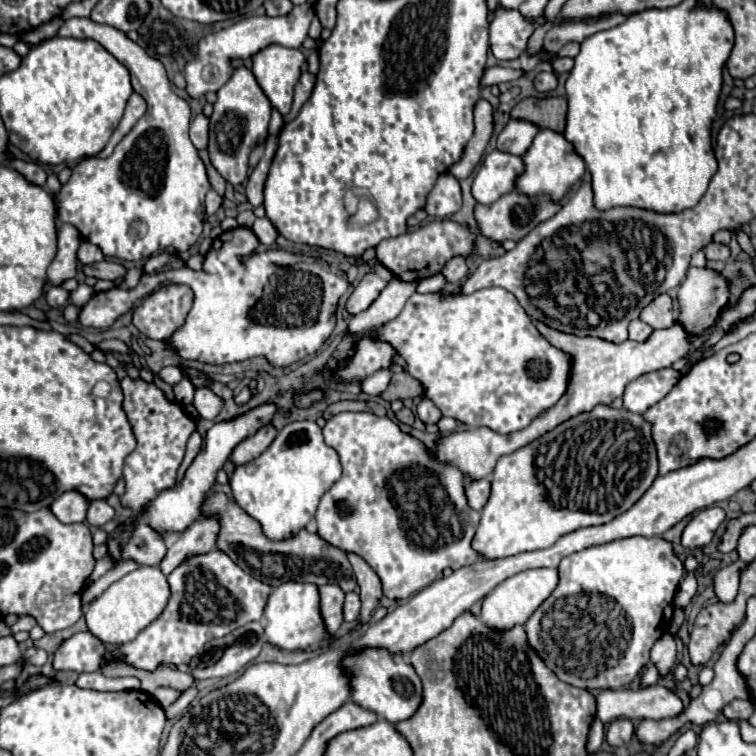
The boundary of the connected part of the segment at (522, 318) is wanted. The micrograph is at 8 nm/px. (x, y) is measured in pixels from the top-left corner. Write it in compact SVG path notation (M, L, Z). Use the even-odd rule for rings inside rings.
M503 287L479 289L471 295L463 295L461 291L413 293L403 311L393 321L369 333L369 337L389 343L407 361L407 371L421 383L423 397L433 401L445 417L453 417L467 427L489 427L497 433L521 431L537 415L551 409L565 395L571 381L573 357L553 347L535 329L515 295ZM531 361L539 361L547 369L547 377L531 375Z

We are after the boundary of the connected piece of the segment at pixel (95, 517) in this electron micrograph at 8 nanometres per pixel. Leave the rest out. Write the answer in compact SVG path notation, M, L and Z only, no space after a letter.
M97 499L89 505L89 511L87 511L87 523L89 525L95 525L95 527L103 527L111 517L113 517L113 509L107 505L105 499Z

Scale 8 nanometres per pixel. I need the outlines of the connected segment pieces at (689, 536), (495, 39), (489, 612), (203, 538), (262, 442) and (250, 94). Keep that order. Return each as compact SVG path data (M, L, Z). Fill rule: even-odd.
M707 507L699 511L683 529L681 545L689 551L701 549L715 537L719 525L725 521L725 511L721 507Z
M499 7L489 27L489 45L493 55L499 61L517 59L521 53L525 53L527 39L531 37L533 29L543 23L545 19L539 19L537 23L527 23L519 15L519 11L503 11Z
M527 569L519 575L513 575L499 583L485 599L479 613L479 619L495 631L507 631L515 625L525 625L533 611L553 593L557 587L557 569Z
M197 519L191 527L177 535L177 539L169 545L167 559L159 565L159 569L169 575L183 561L195 555L203 555L215 549L215 523L211 519Z
M269 423L269 425L263 425L257 433L245 437L245 439L233 449L233 453L231 453L233 463L235 463L235 465L243 465L243 463L255 459L255 455L261 455L261 453L271 445L271 441L275 439L275 435L277 435L277 429Z
M237 67L233 77L217 91L209 125L209 157L213 167L231 185L241 185L249 173L251 147L267 139L267 125L271 117L271 103L261 91L255 75L247 67Z

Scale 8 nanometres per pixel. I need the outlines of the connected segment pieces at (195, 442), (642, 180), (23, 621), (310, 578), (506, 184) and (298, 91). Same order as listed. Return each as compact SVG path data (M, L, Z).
M195 431L195 433L189 437L187 453L185 453L185 459L183 459L183 463L181 463L181 467L179 467L179 473L177 473L177 479L179 479L179 481L185 477L187 467L193 463L193 459L195 459L195 457L197 457L197 453L201 451L201 447L203 447L203 439L201 439L199 431Z
M683 3L683 7L669 7L669 9L647 9L641 13L631 15L625 23L595 33L587 37L581 43L581 51L575 57L575 67L569 73L567 79L567 101L569 101L569 113L567 113L565 139L573 145L575 153L585 161L587 171L591 173L591 187L593 187L593 203L597 209L611 209L611 207L639 207L655 213L681 213L685 209L691 209L699 203L703 193L707 191L707 185L711 177L717 171L715 153L711 147L711 121L717 113L717 103L721 95L721 71L727 61L727 55L731 53L731 43L735 35L731 35L731 23L715 11L715 7L705 9L691 7L691 3Z
M21 615L17 622L11 628L11 634L14 635L19 631L30 631L35 625L36 621L29 615Z
M211 491L203 501L201 515L215 517L219 521L217 549L227 553L243 571L267 583L269 587L277 587L287 581L301 581L301 583L313 583L313 585L335 583L347 593L347 591L353 591L357 585L347 553L323 541L317 533L309 533L307 529L303 529L299 531L297 537L291 537L285 541L269 541L259 531L259 523L255 523L255 519L251 519L249 515L243 515L237 503L231 501L225 493L215 493L215 491Z
M491 151L485 155L475 179L473 197L477 203L489 205L501 195L515 189L515 177L523 171L523 159L503 151Z
M305 71L299 79L299 83L295 85L295 99L293 99L293 109L283 117L283 123L289 123L291 119L297 117L297 113L301 111L301 107L305 105L305 101L311 97L311 91L315 87L315 75Z

